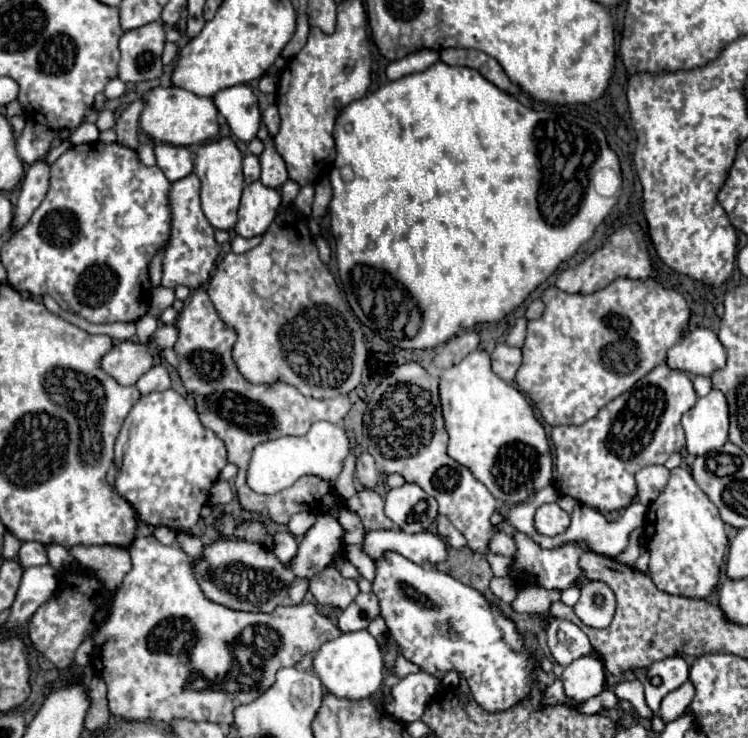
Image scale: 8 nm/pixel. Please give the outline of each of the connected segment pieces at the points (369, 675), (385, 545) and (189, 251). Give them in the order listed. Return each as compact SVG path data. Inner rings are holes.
M359 630L341 634L339 638L325 642L313 656L313 668L323 686L337 698L363 700L371 698L381 688L385 662L377 640L373 640L373 636L369 636L367 630Z
M369 530L365 534L365 552L369 552L373 562L381 560L385 552L397 552L419 566L437 564L447 558L443 540L431 532L407 534L401 530Z
M189 174L183 180L177 180L169 188L169 206L171 206L171 236L167 244L167 252L163 258L163 278L161 286L177 288L187 286L189 290L201 288L217 262L221 246L215 240L215 230L207 222L201 206L199 206L199 180L197 174Z

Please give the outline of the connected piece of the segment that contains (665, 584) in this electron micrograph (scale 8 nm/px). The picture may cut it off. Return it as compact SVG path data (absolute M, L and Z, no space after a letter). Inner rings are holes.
M675 468L671 470L665 490L649 510L653 520L645 522L645 530L647 524L653 524L653 536L647 538L645 532L645 546L651 554L647 576L661 592L695 600L707 598L719 582L721 564L729 544L725 522L721 520L717 506L705 496L705 492L701 492L701 488L697 488L689 470Z

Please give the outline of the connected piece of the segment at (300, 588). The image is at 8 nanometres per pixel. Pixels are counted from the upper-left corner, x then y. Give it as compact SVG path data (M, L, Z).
M297 580L297 582L289 588L289 598L291 598L293 602L301 602L303 596L305 596L305 592L307 592L307 580Z

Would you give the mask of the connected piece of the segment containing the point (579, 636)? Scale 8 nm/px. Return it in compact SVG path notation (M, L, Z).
M549 616L547 620L547 644L549 644L551 656L561 666L567 666L575 658L581 658L593 652L589 638L579 626L575 626L569 620L557 620L555 616Z

